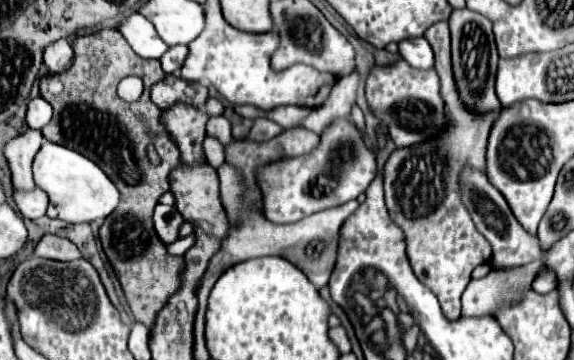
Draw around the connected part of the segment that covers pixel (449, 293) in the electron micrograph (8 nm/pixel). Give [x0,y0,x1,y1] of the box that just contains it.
[384,22,494,320]

